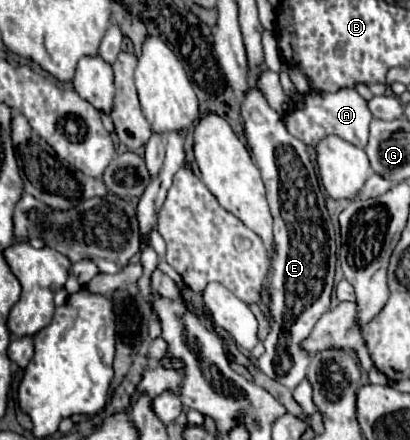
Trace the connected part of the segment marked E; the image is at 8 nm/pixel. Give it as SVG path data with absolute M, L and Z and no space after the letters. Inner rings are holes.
M251 84L249 90L241 98L241 116L245 120L247 146L251 150L253 162L261 170L261 176L263 176L263 182L267 188L267 200L269 200L271 214L275 220L273 232L275 232L275 242L277 242L277 254L271 262L271 276L269 276L269 280L271 280L269 312L273 316L273 322L271 322L271 332L269 332L267 340L263 342L265 354L259 358L259 368L269 378L275 378L277 382L281 382L283 386L293 390L305 378L307 366L309 366L309 356L299 348L299 342L309 336L315 322L329 310L333 276L335 276L335 262L337 262L335 228L333 228L331 216L327 212L325 196L321 192L321 186L319 186L319 180L315 174L315 166L313 166L313 160L311 160L307 146L301 140L293 138L285 130L283 116L267 104L265 94L255 84Z

